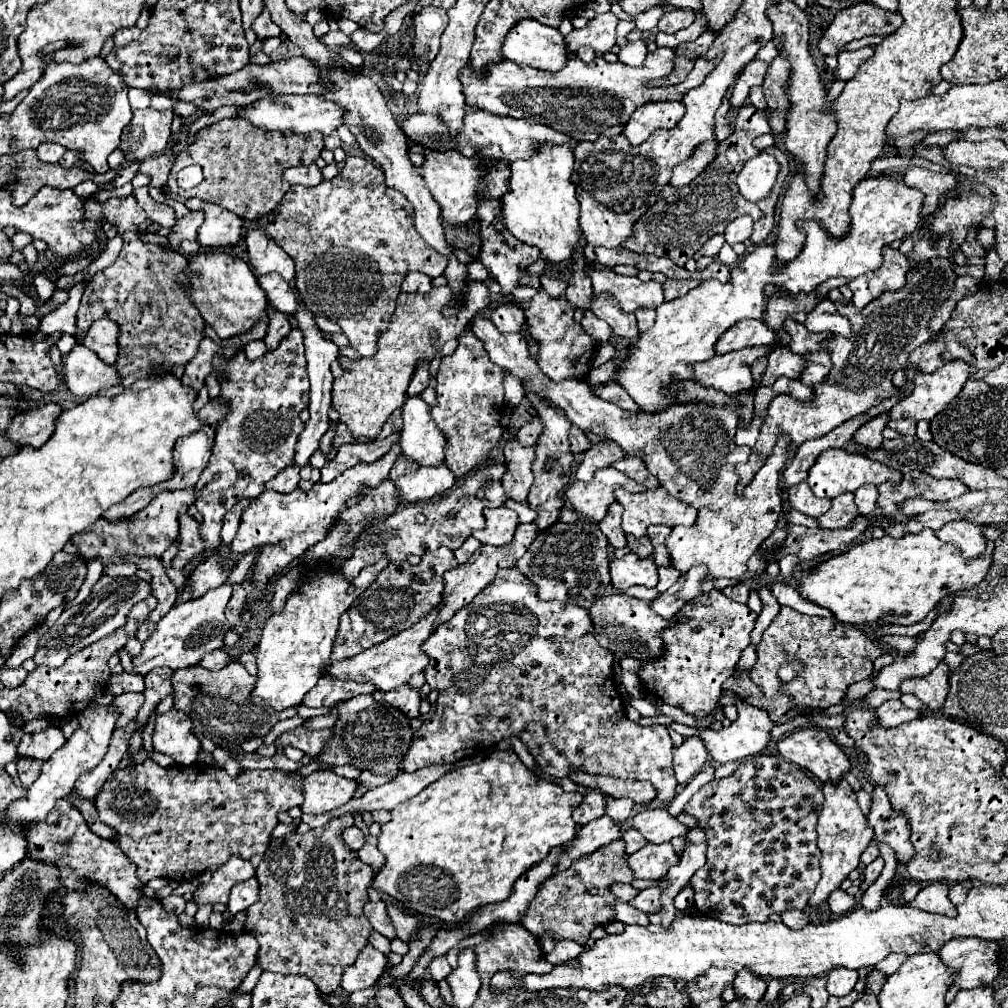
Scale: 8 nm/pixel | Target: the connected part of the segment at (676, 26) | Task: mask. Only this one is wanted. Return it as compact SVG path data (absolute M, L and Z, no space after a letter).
M673 9L673 11L667 11L657 29L663 31L663 33L677 33L681 29L687 29L691 23L695 21L695 11L691 9Z

